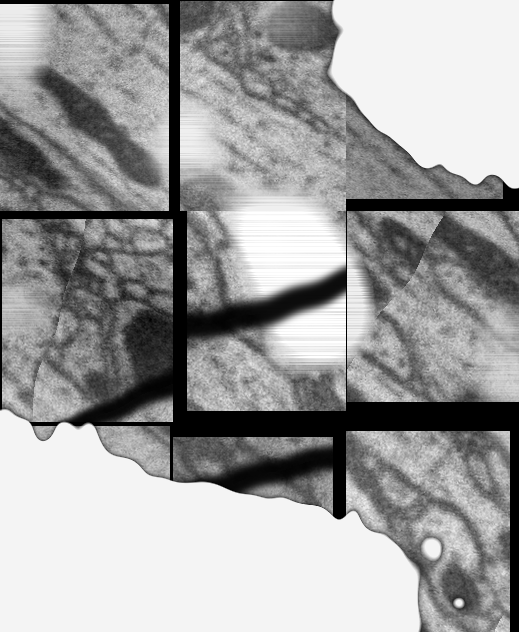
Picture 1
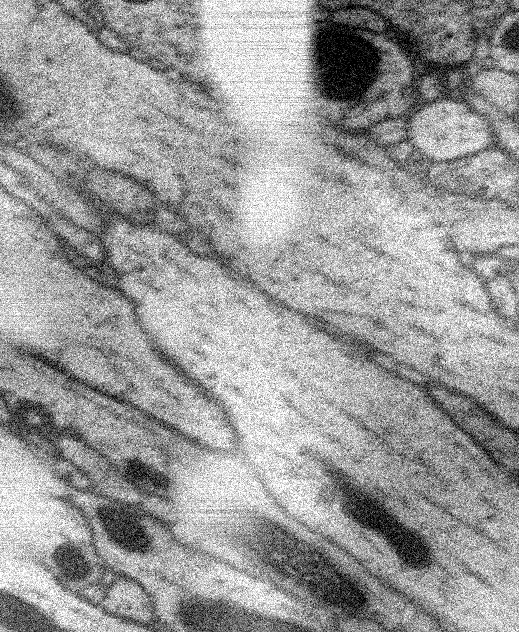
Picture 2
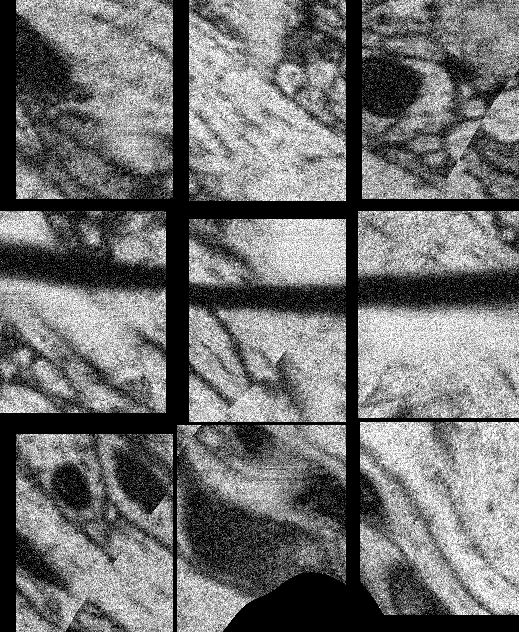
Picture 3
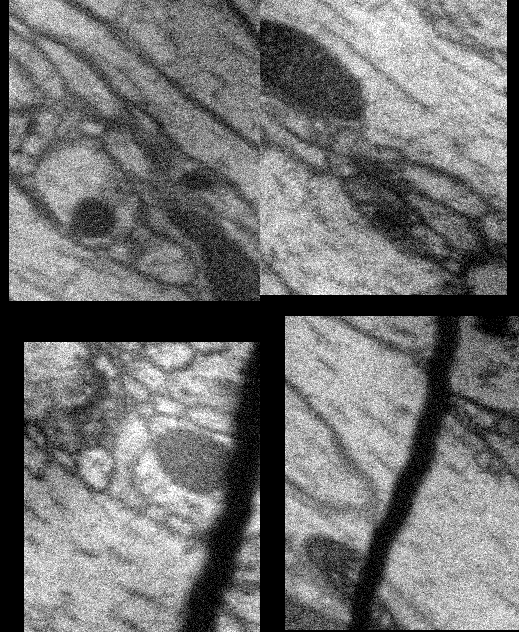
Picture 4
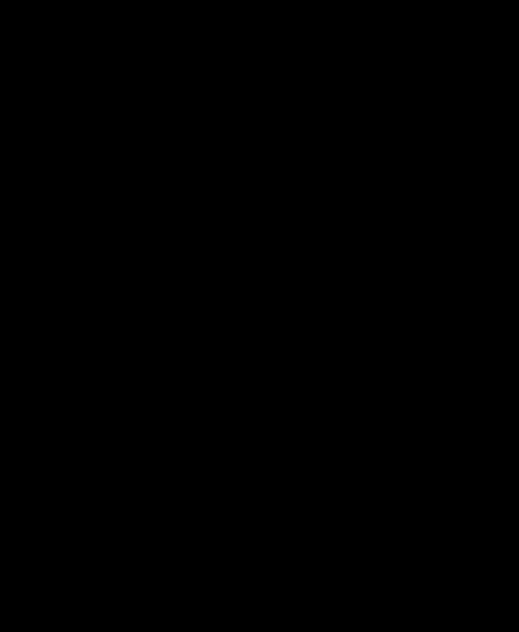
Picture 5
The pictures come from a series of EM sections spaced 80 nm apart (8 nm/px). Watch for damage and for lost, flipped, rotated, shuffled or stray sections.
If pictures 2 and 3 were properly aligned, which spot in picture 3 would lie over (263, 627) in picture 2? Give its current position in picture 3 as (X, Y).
(265, 538)

